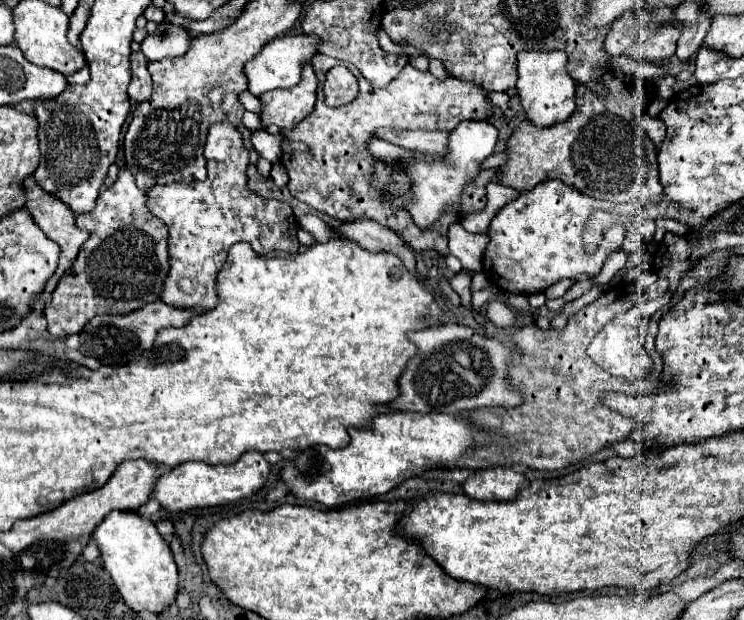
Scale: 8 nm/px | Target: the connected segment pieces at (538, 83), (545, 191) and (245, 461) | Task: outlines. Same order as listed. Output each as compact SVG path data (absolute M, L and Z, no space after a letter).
M561 50L553 52L519 52L519 80L517 96L525 118L537 128L547 128L567 120L575 110L575 80L567 74L567 54Z
M545 180L533 190L521 192L519 198L503 206L489 224L491 242L483 256L485 276L499 290L525 296L543 292L563 278L577 278L579 274L597 276L607 256L621 248L625 230L621 226L611 226L605 232L605 238L597 252L587 254L583 250L581 234L591 210L609 210L623 214L622 205L589 198L559 180Z
M245 452L233 464L217 464L209 466L205 462L185 462L163 476L157 478L151 498L159 502L165 512L187 512L193 508L211 508L211 506L227 506L241 498L253 496L269 476L269 464L261 452Z

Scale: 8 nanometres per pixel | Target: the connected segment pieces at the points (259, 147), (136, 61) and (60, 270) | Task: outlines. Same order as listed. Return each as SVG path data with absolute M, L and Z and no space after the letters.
M255 130L251 132L251 146L255 148L255 152L263 158L267 158L269 162L277 162L279 160L279 152L281 152L281 136L273 136L267 130Z
M131 52L131 84L129 84L129 98L133 102L147 100L153 92L153 82L147 72L149 60L143 56L143 52Z
M29 176L29 178L23 180L23 190L25 190L25 196L27 196L25 208L31 212L33 222L45 232L47 238L51 238L53 242L57 242L59 248L61 248L61 254L59 254L59 266L57 266L55 274L47 280L43 292L41 292L41 294L33 300L33 304L31 304L31 312L33 312L33 314L41 314L41 312L45 310L45 304L47 304L47 300L51 298L53 290L57 288L61 276L63 276L67 270L71 270L71 266L73 266L73 262L75 262L75 258L77 258L77 252L79 252L81 244L89 238L89 234L87 234L85 230L79 230L79 228L75 226L75 216L69 212L69 208L65 208L65 204L61 204L55 196L49 196L47 192L43 192L43 190L39 188L39 184L35 184L33 176Z

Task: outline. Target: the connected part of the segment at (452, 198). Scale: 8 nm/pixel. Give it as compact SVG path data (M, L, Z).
M465 120L453 132L449 132L449 152L447 154L423 154L415 152L415 160L393 160L393 164L401 164L409 178L413 180L413 200L407 200L405 210L413 216L419 228L427 228L441 216L443 210L451 208L461 214L461 192L465 184L473 182L481 172L481 162L493 154L497 144L497 128L487 120Z

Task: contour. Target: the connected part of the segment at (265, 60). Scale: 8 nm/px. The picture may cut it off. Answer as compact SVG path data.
M297 34L297 36L279 36L271 42L267 42L257 56L253 56L245 64L245 76L249 82L249 92L255 96L261 96L263 92L275 90L275 88L291 88L301 80L301 70L305 64L311 62L311 58L317 54L321 40L317 36L309 34Z

